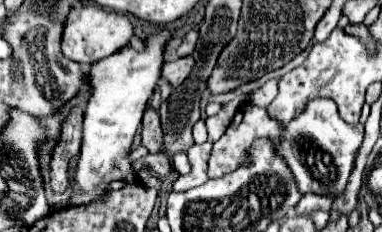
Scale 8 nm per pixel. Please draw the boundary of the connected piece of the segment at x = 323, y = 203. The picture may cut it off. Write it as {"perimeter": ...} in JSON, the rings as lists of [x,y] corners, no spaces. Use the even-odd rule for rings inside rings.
{"perimeter":[[[306,193],[302,195],[300,203],[296,205],[296,211],[300,215],[310,215],[314,213],[316,209],[324,209],[324,211],[330,211],[332,203],[330,203],[330,197],[318,197],[316,193]]]}

